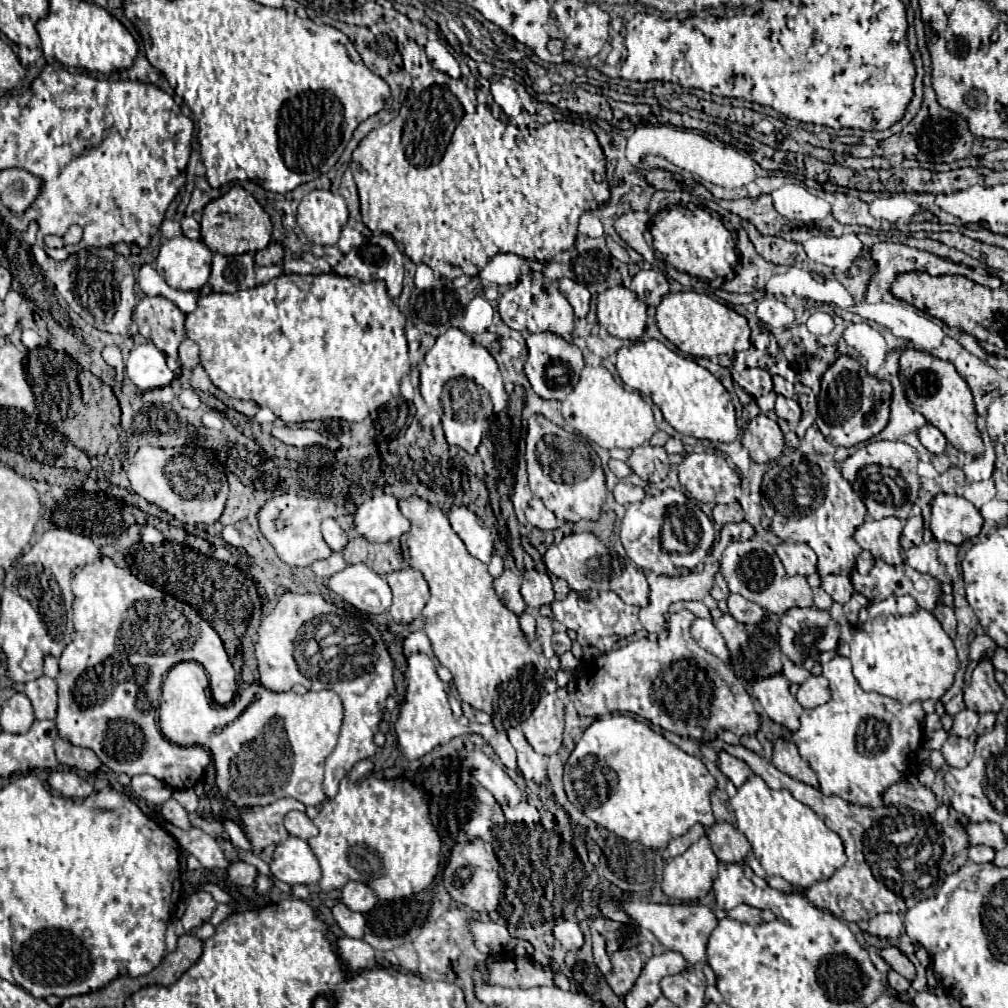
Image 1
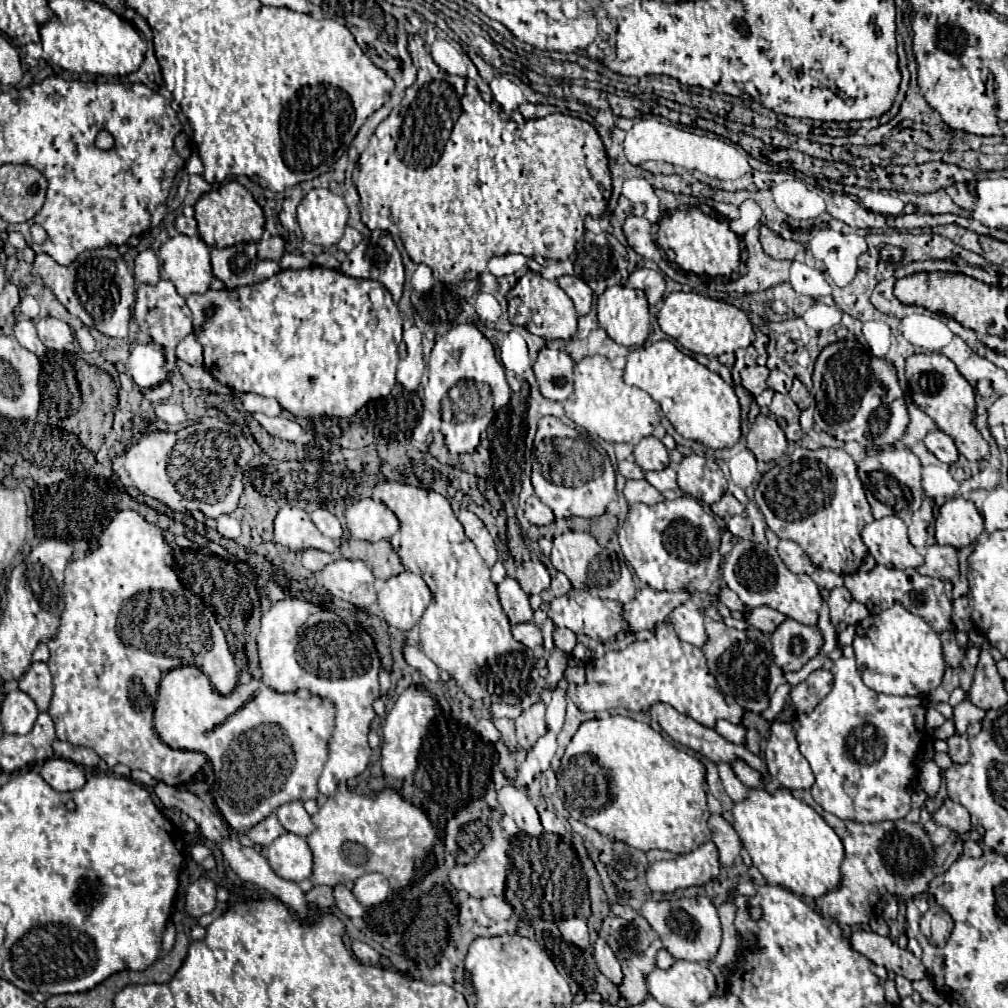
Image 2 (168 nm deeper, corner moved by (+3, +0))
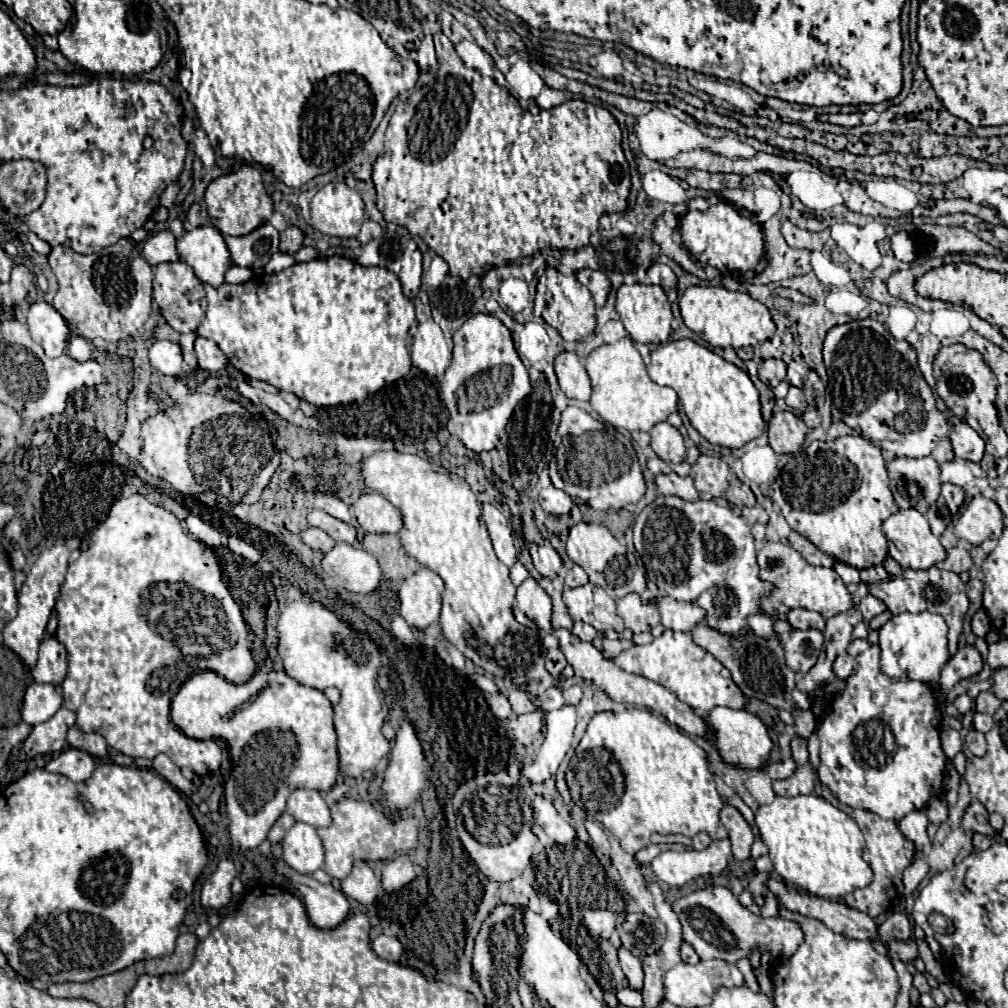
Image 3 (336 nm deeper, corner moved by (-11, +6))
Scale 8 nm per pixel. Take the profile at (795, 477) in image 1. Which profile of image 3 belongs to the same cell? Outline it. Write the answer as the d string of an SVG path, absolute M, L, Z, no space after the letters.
M860 435L838 437L834 441L812 441L806 451L796 453L794 459L784 465L778 481L770 487L770 497L782 509L788 525L802 537L810 539L820 551L832 555L840 563L852 565L856 569L868 569L884 563L888 555L888 543L882 533L882 523L898 511L886 477L886 461L880 453L880 447Z

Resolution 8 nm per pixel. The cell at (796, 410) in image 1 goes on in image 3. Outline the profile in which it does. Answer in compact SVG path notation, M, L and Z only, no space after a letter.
M790 386L788 390L788 397L786 397L786 404L798 411L804 411L807 407L804 391L795 386Z

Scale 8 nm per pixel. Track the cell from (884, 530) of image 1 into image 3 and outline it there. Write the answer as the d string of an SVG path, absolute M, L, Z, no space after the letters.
M900 509L884 521L882 529L888 537L890 557L902 567L928 569L946 557L944 547L930 533L926 517L916 509Z

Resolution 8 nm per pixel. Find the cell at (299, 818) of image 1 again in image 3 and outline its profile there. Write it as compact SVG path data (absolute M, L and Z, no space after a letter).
M296 789L286 803L286 811L302 823L312 827L328 827L332 823L328 805L324 803L322 795L314 789Z

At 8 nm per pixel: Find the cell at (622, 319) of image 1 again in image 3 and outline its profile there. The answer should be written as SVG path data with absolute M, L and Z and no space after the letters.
M622 285L616 293L616 313L636 343L666 343L672 333L672 309L660 285Z

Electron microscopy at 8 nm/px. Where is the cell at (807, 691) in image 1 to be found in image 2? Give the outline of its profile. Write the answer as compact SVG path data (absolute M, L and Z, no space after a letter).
M816 669L814 673L810 673L806 681L796 685L790 691L792 703L796 705L796 713L798 715L810 713L830 693L832 681L834 681L834 675L828 669Z

